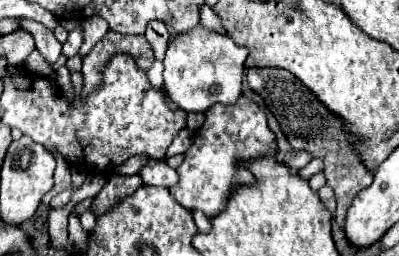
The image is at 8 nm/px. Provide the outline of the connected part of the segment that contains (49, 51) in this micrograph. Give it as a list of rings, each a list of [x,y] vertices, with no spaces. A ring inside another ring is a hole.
[[[20,19],[20,29],[26,29],[26,31],[30,31],[34,35],[34,41],[36,41],[36,47],[38,47],[40,55],[50,65],[54,65],[60,59],[62,45],[58,43],[58,39],[54,37],[54,33],[50,29],[46,29],[42,23],[32,21],[32,19]]]

